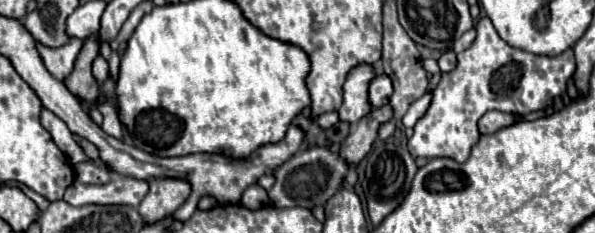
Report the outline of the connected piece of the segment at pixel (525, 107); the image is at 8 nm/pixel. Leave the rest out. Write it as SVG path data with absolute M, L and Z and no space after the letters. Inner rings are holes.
M488 17L478 21L476 31L476 41L466 51L458 53L454 71L442 73L442 81L432 93L430 109L414 125L414 135L408 139L412 157L450 157L464 163L470 157L472 147L480 141L478 121L486 111L496 109L528 115L552 107L554 99L566 93L566 85L576 69L572 49L566 49L560 57L536 57L534 53L510 47L500 39Z

